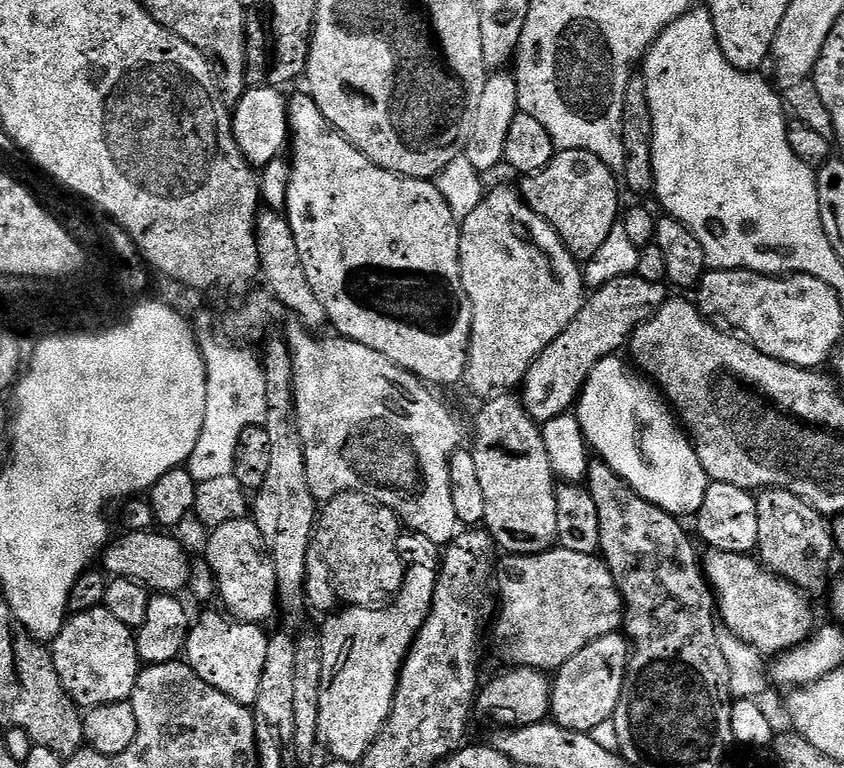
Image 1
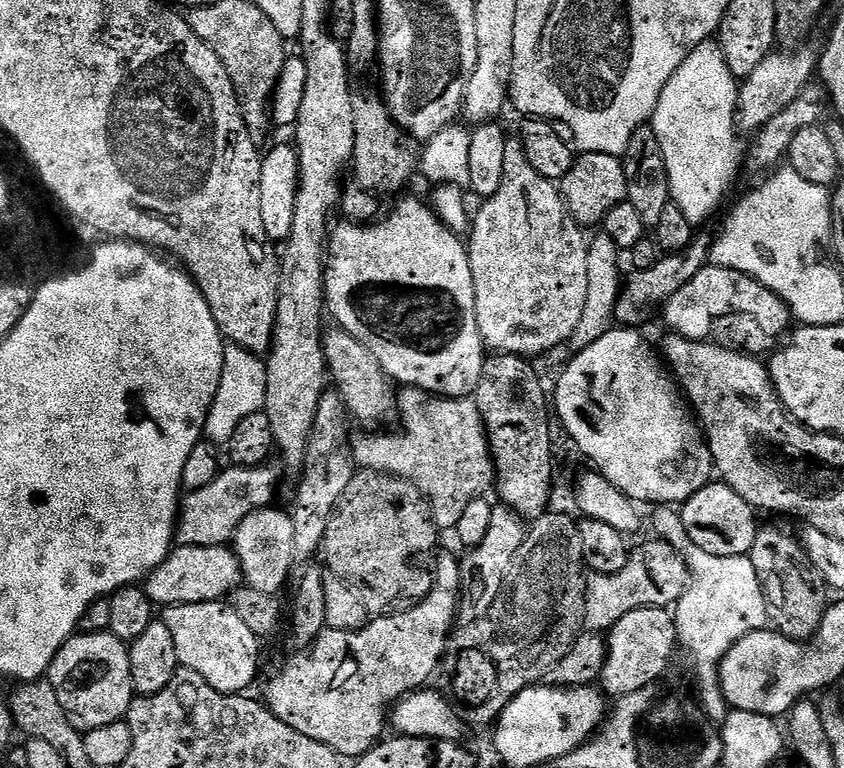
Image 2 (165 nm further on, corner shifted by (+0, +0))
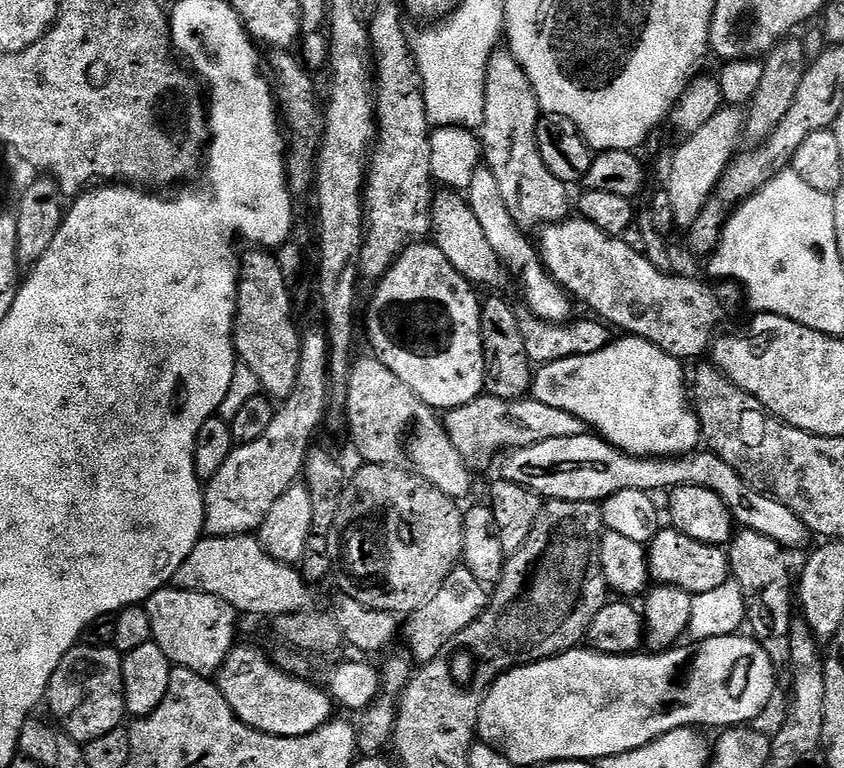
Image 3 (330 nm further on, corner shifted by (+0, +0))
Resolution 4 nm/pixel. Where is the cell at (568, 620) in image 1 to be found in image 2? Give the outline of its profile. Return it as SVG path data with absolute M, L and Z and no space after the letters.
M651 538L645 544L631 549L626 566L618 574L598 574L588 576L588 589L584 598L583 627L592 634L604 634L614 627L630 610L643 608L671 609L688 589L688 567L678 550L664 540Z

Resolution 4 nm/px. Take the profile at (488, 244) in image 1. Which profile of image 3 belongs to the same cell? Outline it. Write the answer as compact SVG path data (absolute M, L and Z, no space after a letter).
M493 52L484 87L484 121L478 130L478 136L484 143L483 163L490 166L494 178L498 178L502 198L506 198L506 206L516 225L524 230L536 230L541 226L569 219L570 216L569 185L554 178L554 174L546 170L542 154L538 154L536 127L541 115L538 98L511 52Z

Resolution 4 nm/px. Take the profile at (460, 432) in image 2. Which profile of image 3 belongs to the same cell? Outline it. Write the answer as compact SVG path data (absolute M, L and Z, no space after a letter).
M481 394L466 406L451 409L443 417L444 429L448 431L450 442L465 460L488 460L495 452L507 453L513 448L534 446L538 442L550 442L550 438L574 438L585 435L586 425L574 414L557 407L546 406L533 398L503 400Z

